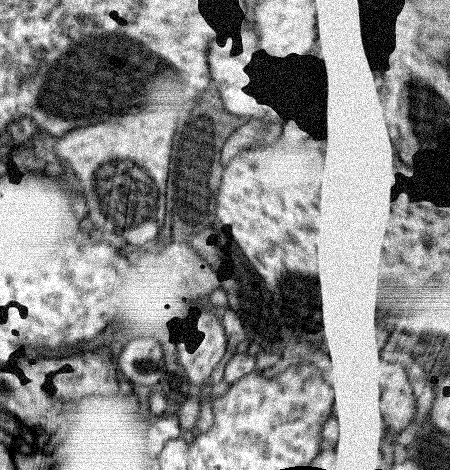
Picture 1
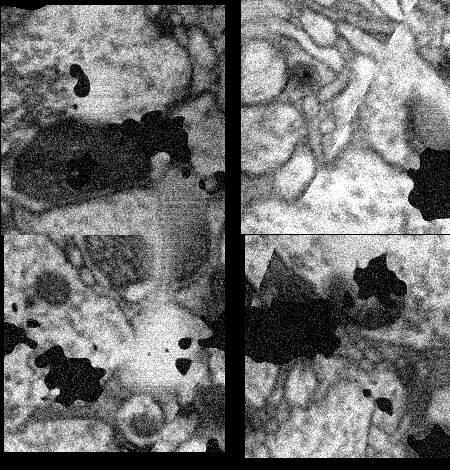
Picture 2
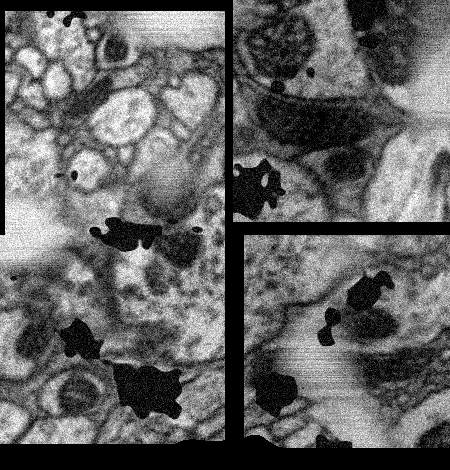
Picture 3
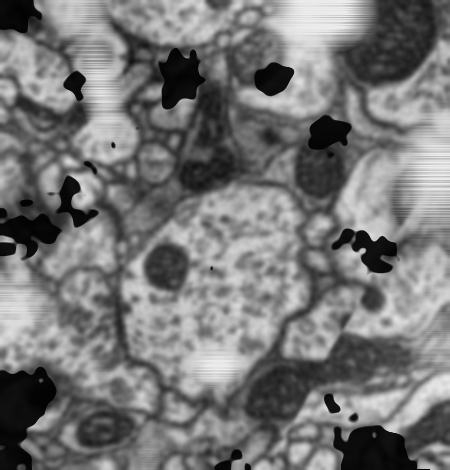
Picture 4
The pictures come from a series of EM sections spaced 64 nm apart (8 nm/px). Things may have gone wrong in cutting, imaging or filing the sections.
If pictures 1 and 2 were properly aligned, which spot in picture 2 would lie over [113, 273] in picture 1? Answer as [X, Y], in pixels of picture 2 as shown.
[116, 326]

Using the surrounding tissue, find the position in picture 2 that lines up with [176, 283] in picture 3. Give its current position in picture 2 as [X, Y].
[418, 304]

